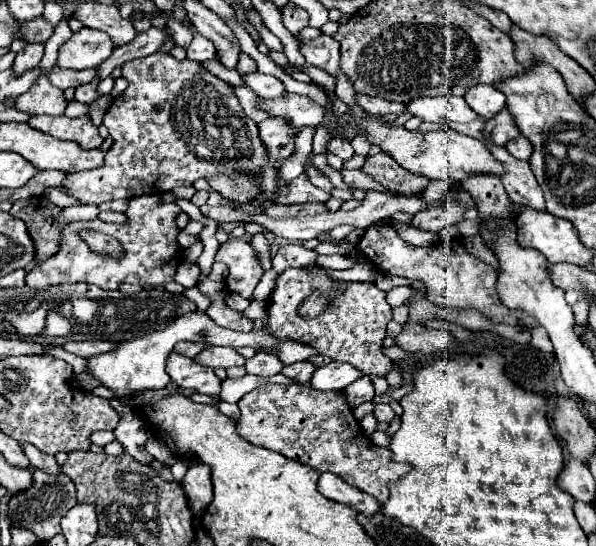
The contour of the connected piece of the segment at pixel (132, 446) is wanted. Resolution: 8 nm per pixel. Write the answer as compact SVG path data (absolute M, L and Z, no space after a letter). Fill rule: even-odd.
M109 399L109 401L113 403L113 407L117 407L117 413L121 415L121 423L117 423L117 427L113 429L115 439L133 459L137 459L139 463L151 463L153 457L143 449L145 441L151 437L151 431L145 427L143 419L139 419L139 415L127 409L119 399Z

